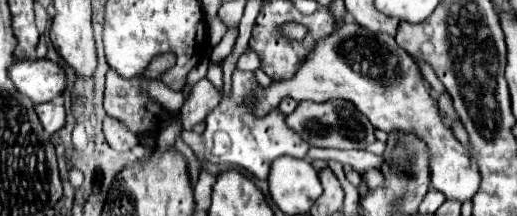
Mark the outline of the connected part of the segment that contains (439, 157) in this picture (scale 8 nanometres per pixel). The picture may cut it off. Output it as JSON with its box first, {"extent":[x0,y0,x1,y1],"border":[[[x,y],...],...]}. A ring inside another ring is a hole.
{"extent":[257,16,481,200],"border":[[[347,16],[345,24],[335,28],[333,34],[323,38],[307,62],[291,80],[273,82],[269,88],[257,88],[257,114],[279,106],[283,96],[295,100],[313,100],[325,102],[329,98],[351,100],[375,128],[385,132],[413,134],[427,144],[429,150],[429,170],[431,186],[443,192],[449,200],[471,200],[481,184],[481,174],[475,158],[469,150],[455,138],[451,126],[443,122],[437,98],[431,94],[431,88],[425,84],[419,64],[397,46],[393,36],[373,34],[363,30],[359,24]]]}

